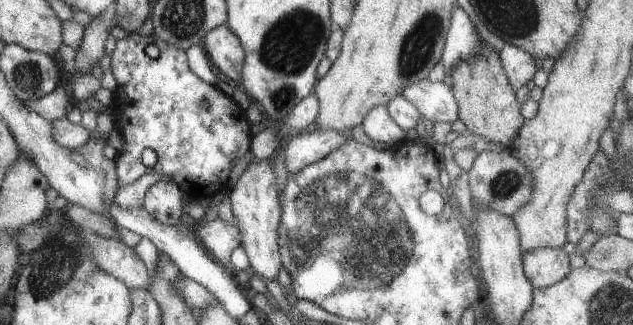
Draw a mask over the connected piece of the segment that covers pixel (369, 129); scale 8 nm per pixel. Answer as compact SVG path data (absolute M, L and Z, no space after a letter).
M376 105L368 109L362 125L370 139L390 146L398 145L407 138L406 131L390 117L387 105Z

